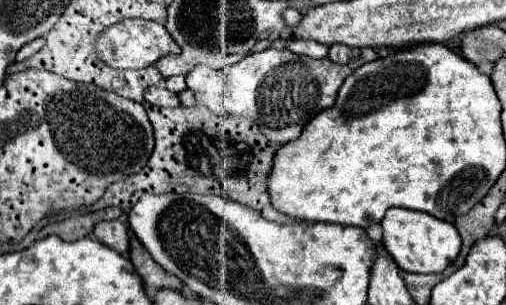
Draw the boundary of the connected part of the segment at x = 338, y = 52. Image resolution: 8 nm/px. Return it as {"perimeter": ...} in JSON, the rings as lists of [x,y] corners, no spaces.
{"perimeter":[[[331,45],[329,59],[335,63],[341,63],[341,65],[349,65],[351,69],[357,69],[363,63],[377,59],[377,53],[373,49],[353,49],[347,45]]]}

